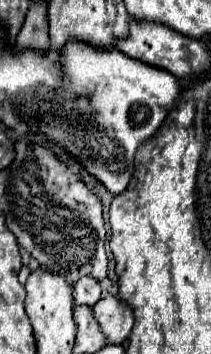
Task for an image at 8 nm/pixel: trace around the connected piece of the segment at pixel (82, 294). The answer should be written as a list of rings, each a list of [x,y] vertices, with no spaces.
[[[85,276],[81,278],[75,286],[73,286],[73,304],[75,306],[95,306],[101,300],[101,286],[93,276]]]

